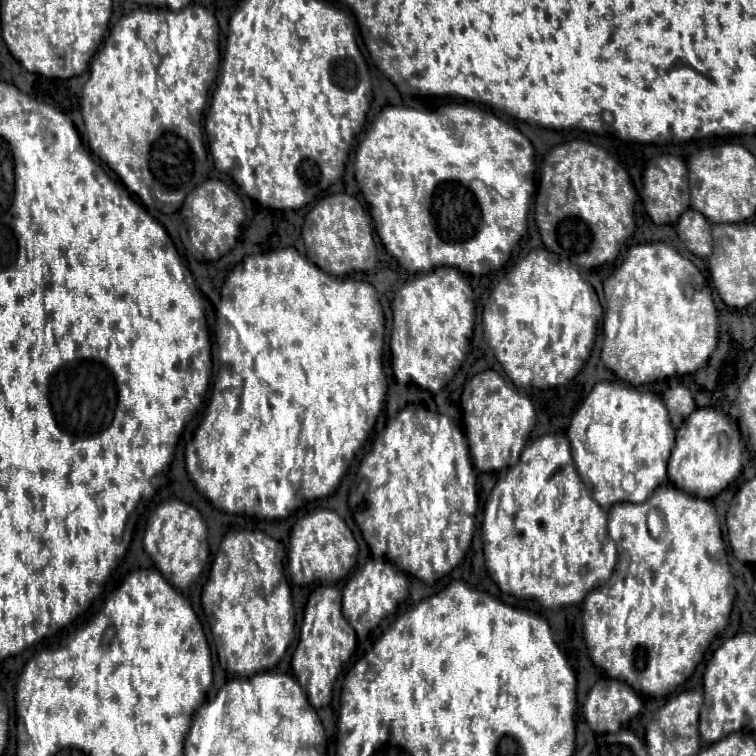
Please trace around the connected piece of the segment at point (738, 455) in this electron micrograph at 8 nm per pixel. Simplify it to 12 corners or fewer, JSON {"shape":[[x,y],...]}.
{"shape":[[696,408],[676,430],[670,482],[712,498],[742,470],[726,414]]}

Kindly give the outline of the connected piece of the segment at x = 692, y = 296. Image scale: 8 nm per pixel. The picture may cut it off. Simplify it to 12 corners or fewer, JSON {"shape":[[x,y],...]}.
{"shape":[[664,242],[604,282],[602,362],[634,386],[702,368],[718,314]]}

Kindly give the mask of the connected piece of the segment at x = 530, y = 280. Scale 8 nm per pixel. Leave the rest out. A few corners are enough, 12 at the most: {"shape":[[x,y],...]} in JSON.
{"shape":[[532,250],[483,332],[518,388],[570,382],[602,306],[569,260]]}

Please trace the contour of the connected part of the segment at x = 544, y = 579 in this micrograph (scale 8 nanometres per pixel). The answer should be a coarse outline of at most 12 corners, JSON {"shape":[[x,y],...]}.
{"shape":[[565,434],[524,448],[483,512],[504,594],[580,604],[614,571]]}

